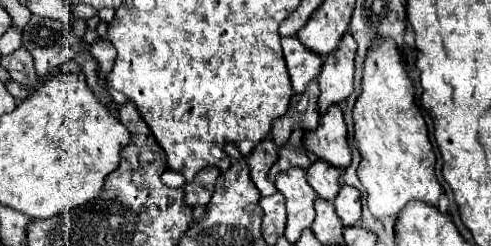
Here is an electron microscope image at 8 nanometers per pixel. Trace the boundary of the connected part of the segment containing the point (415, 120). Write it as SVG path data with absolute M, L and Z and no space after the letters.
M391 39L375 41L363 63L361 95L353 109L355 141L361 153L359 179L367 189L369 211L379 221L395 221L409 199L437 205L441 185L435 177L435 153L425 119L415 105L413 83L407 75L403 55Z

